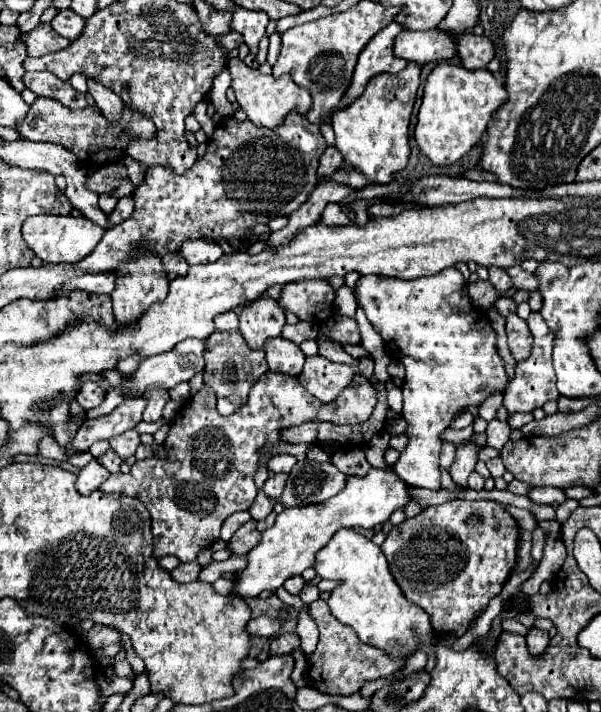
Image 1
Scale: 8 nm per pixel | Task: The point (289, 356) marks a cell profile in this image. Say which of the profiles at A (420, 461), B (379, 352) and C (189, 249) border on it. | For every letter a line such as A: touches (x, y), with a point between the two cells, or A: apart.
A: apart
B: apart
C: apart

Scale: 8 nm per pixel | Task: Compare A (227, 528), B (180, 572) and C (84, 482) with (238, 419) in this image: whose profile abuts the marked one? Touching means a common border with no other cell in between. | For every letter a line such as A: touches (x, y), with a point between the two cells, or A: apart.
A: touches (227, 517)
B: touches (188, 561)
C: touches (104, 481)

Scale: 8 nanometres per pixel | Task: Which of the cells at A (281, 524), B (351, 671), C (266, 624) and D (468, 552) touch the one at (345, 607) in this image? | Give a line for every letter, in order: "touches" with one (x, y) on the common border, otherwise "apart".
A: touches (331, 539)
B: touches (358, 636)
C: apart
D: touches (405, 595)

